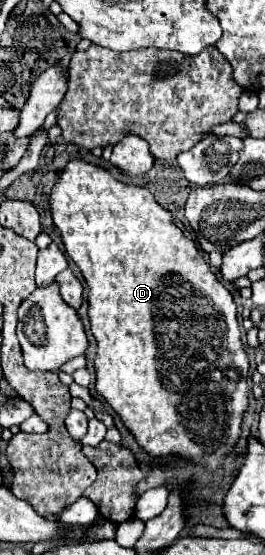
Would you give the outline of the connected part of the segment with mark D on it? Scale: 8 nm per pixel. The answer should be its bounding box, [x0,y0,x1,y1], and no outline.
[49,159,249,471]

